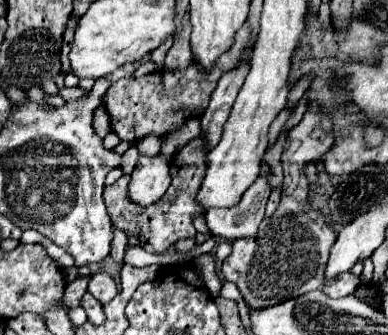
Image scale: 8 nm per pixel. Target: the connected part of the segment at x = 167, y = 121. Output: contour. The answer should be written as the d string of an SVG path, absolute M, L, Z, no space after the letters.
M244 26L242 30L236 32L234 44L230 46L228 52L224 52L216 60L214 70L210 68L206 72L206 70L198 68L198 64L194 64L194 60L192 60L186 70L160 70L160 72L144 74L140 78L130 76L130 78L112 82L104 96L112 132L118 134L120 140L124 140L124 142L138 142L146 136L164 138L164 136L180 130L182 124L188 122L190 118L200 118L202 112L208 108L208 100L218 84L218 78L224 72L234 68L240 52L244 50L244 46L250 44L248 34L250 34L248 26Z

